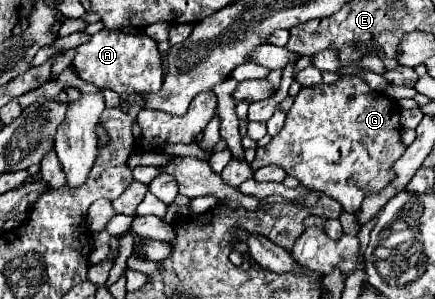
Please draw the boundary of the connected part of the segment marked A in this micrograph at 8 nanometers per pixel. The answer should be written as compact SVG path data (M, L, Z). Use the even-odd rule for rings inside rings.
M103 29L95 33L89 43L77 47L73 67L83 81L91 81L101 89L111 89L121 97L131 93L157 93L163 85L161 53L149 35L125 35L121 31Z

